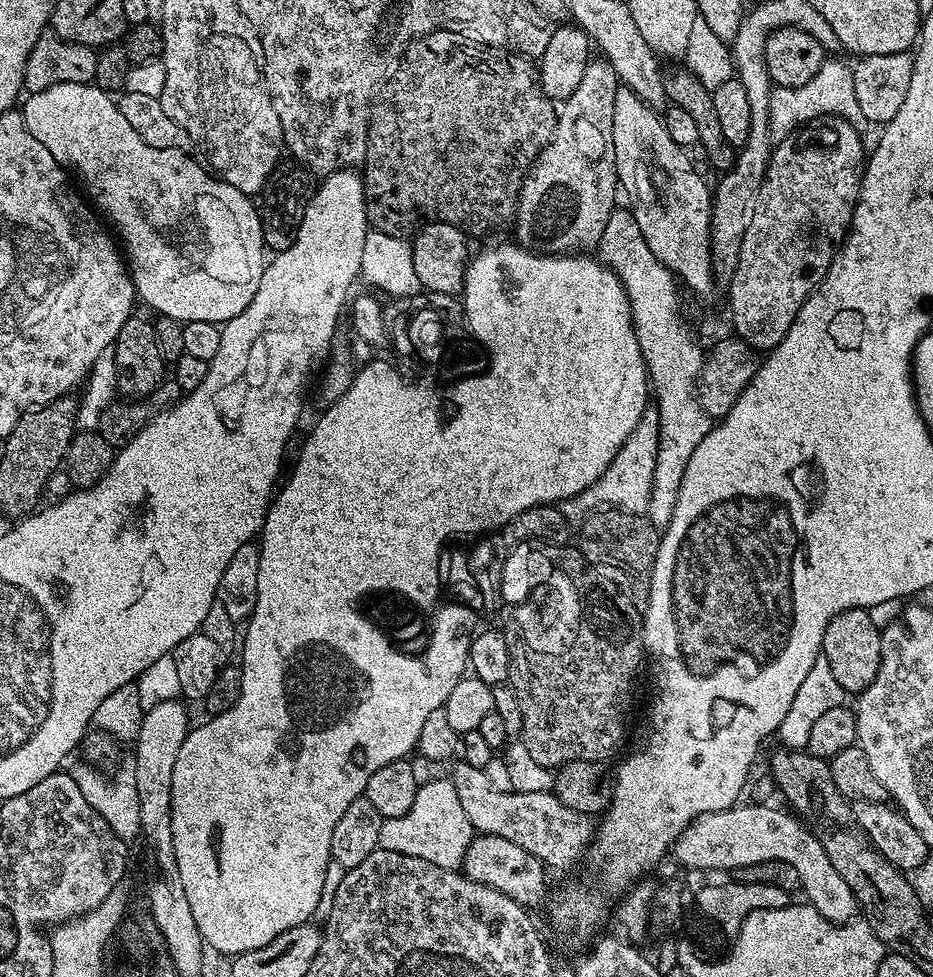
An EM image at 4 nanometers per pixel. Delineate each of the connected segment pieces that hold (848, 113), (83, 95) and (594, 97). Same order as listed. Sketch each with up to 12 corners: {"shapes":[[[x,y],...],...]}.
{"shapes":[[[824,65],[797,88],[773,87],[770,130],[783,138],[819,116],[865,123],[852,68]],[[95,83],[22,105],[154,313],[218,325],[266,267],[249,193]],[[589,59],[521,185],[521,248],[597,247],[618,207],[621,86]]]}

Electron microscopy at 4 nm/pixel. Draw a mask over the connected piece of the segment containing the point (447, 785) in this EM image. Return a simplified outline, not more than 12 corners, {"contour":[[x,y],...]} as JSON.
{"contour":[[451,779],[424,780],[380,847],[453,870],[474,829]]}

